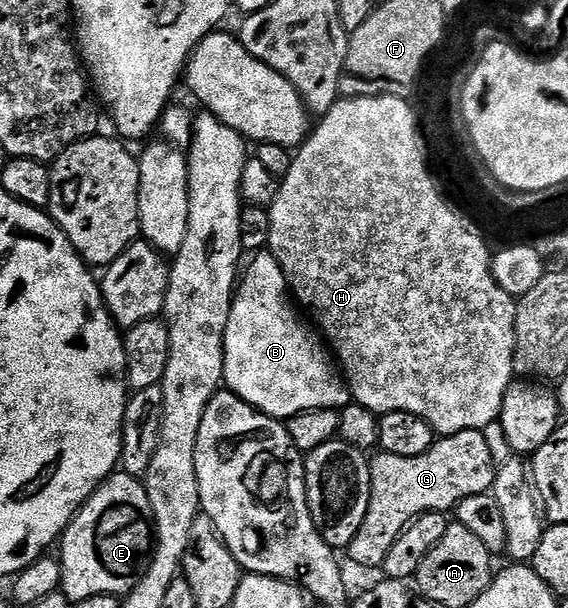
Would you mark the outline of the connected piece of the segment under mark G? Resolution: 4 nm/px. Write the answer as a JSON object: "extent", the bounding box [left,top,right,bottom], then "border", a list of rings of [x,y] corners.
{"extent":[348,430,496,568],"border":[[[465,430],[439,437],[424,452],[424,456],[392,456],[381,452],[370,458],[370,503],[368,516],[364,516],[364,524],[360,524],[360,532],[356,532],[356,540],[348,547],[348,555],[358,566],[374,566],[380,568],[384,564],[384,556],[388,556],[388,548],[396,544],[410,523],[415,522],[421,514],[441,514],[457,508],[468,496],[489,494],[494,489],[496,463],[492,456],[492,448],[488,448],[485,433],[480,430]]]}

